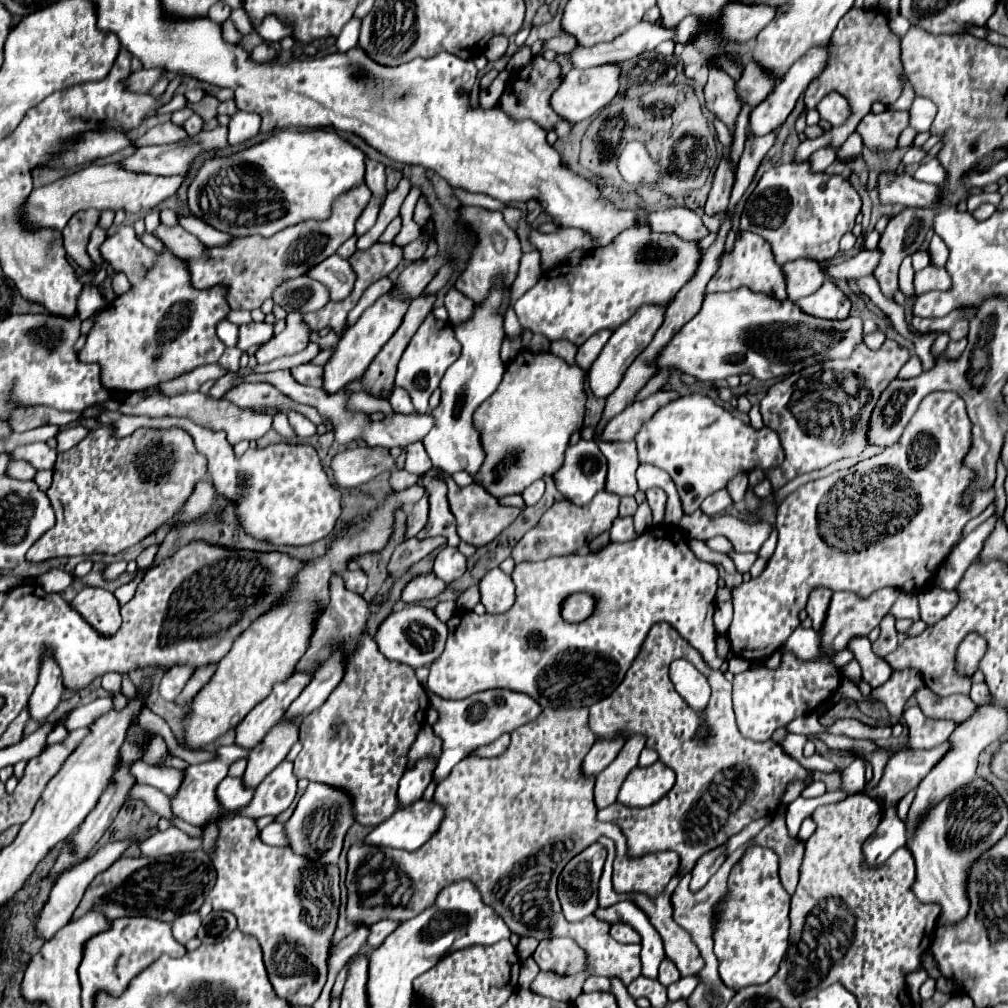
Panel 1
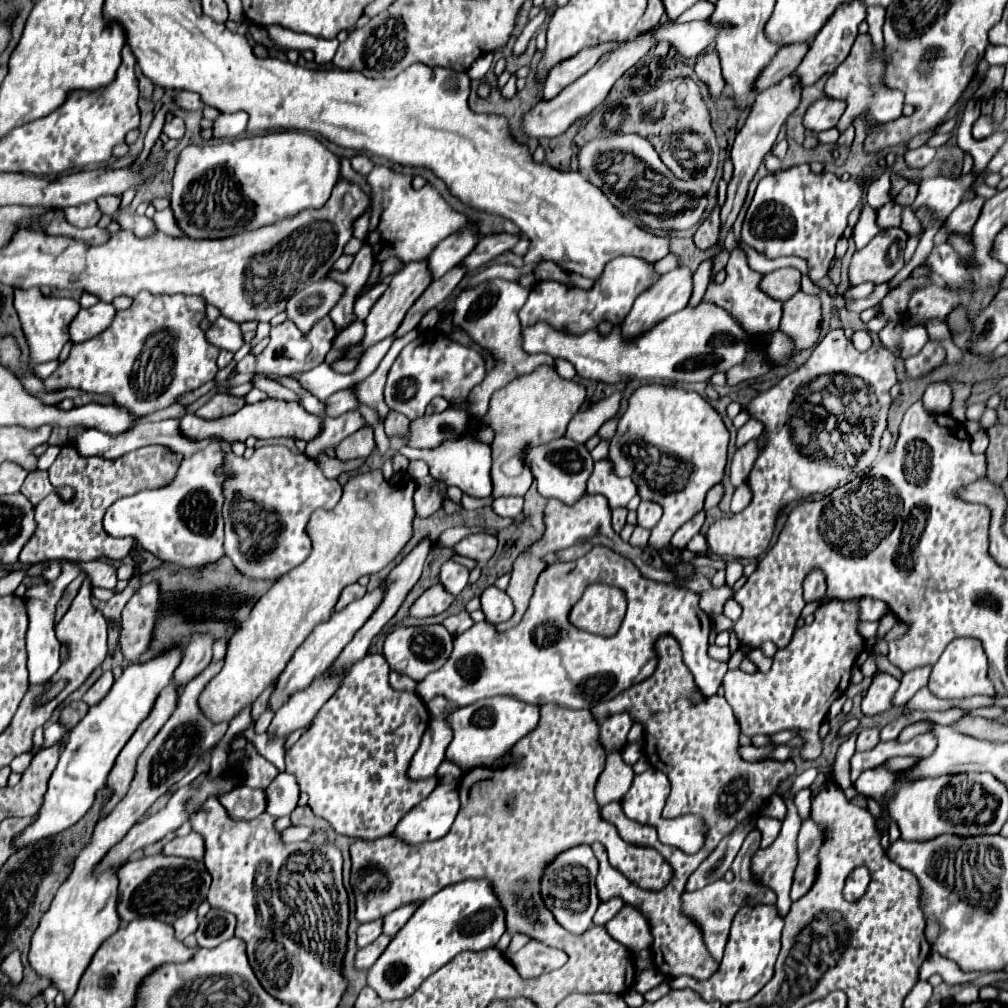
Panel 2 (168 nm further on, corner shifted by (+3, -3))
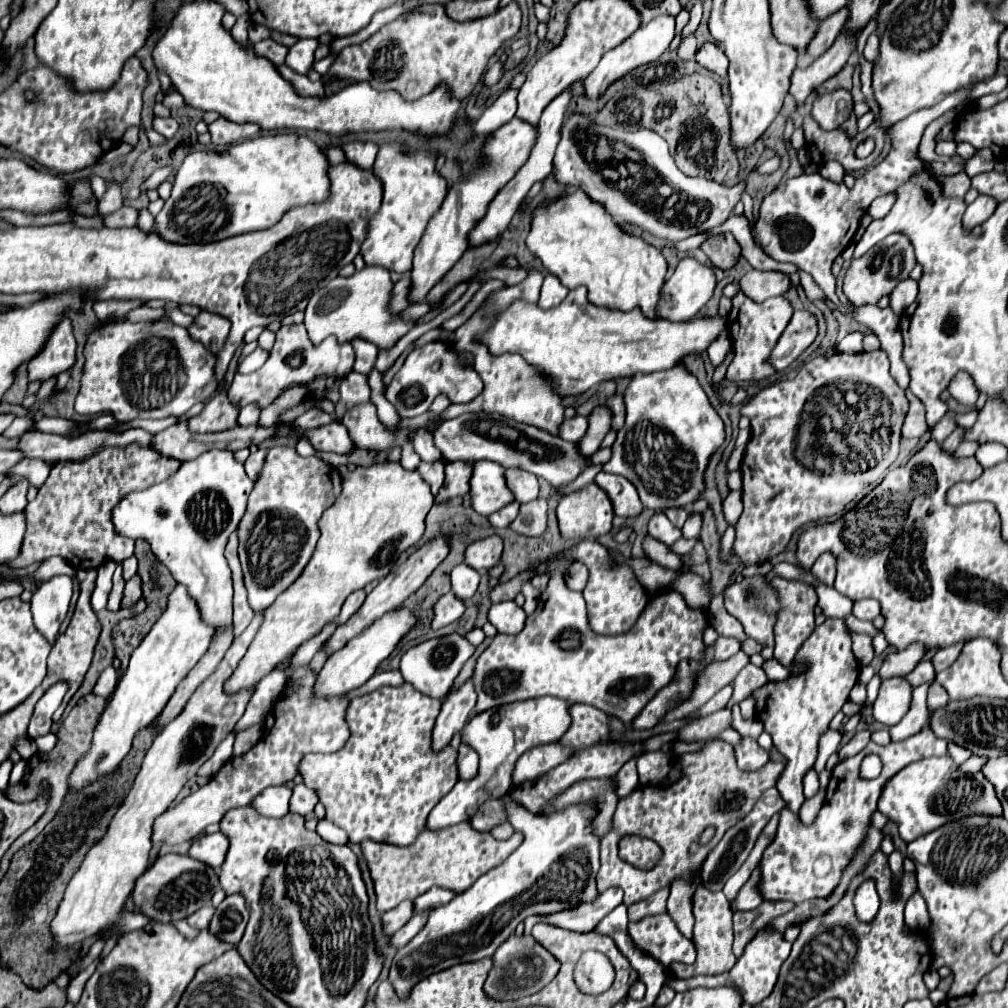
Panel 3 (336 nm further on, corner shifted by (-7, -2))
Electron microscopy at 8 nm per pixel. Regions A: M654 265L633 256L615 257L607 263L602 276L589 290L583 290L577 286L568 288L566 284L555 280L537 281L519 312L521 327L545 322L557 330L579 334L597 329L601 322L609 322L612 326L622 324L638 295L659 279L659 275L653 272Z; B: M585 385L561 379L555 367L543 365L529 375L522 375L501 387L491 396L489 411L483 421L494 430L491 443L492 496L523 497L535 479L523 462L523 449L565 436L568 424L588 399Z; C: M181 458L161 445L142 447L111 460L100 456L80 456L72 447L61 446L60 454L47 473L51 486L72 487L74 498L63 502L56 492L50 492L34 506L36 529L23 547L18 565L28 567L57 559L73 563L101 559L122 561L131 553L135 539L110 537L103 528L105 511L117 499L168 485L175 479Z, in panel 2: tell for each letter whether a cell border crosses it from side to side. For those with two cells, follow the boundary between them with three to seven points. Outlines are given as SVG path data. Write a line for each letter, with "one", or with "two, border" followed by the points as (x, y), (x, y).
A: one
B: one
C: one

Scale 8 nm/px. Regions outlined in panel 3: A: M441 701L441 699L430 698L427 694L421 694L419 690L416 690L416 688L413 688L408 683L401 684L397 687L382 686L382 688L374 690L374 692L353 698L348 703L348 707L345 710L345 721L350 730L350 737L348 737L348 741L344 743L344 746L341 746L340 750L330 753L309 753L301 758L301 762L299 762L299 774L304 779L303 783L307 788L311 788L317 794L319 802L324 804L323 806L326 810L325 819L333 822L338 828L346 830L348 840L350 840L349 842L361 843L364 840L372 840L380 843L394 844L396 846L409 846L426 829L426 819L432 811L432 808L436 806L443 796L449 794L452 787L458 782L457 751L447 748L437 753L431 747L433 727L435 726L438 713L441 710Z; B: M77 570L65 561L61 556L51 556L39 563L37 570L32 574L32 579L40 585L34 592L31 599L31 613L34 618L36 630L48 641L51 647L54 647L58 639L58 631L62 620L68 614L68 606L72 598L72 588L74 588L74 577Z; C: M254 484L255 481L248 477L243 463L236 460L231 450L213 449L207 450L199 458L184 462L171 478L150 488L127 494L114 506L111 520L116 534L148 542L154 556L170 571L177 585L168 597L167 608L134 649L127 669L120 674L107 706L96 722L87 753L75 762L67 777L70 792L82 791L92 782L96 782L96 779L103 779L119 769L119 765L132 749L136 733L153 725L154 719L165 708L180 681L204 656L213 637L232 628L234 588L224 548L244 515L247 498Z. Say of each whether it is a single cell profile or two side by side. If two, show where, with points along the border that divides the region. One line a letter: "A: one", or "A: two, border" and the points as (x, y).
A: one
B: two, border (73, 577), (64, 575), (53, 576), (39, 583)
C: two, border (177, 584), (181, 584), (186, 589), (197, 606), (199, 616), (211, 627), (213, 636)

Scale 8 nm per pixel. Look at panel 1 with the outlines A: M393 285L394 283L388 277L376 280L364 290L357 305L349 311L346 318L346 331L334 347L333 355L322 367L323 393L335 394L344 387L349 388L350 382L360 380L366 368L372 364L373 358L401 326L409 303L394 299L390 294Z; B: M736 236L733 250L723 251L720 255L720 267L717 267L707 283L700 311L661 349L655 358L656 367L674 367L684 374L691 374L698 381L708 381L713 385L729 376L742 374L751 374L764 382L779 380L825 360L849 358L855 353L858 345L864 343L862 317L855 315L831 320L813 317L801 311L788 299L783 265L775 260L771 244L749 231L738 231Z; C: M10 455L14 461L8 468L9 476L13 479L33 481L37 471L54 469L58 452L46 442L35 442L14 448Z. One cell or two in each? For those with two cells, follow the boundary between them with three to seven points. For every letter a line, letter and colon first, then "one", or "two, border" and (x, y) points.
A: two, border (389, 293), (381, 295), (354, 323), (346, 327)
B: two, border (706, 294), (724, 292), (745, 286), (751, 290), (772, 295), (775, 298), (787, 299)
C: two, border (14, 460), (24, 459), (38, 470)

